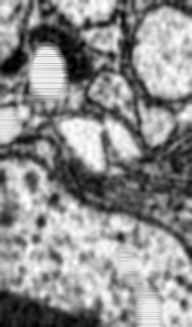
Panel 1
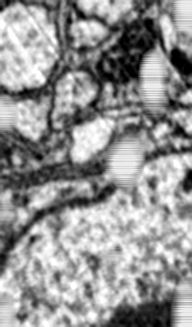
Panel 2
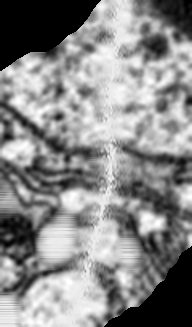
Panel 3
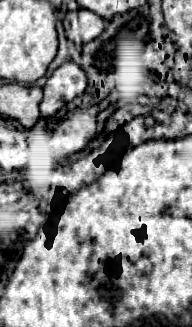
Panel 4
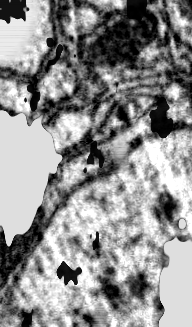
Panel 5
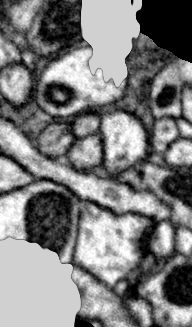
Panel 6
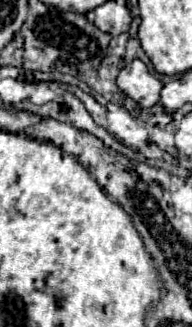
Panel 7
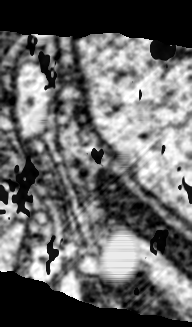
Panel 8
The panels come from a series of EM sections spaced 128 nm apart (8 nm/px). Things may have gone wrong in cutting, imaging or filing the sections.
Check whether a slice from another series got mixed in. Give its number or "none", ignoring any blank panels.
6

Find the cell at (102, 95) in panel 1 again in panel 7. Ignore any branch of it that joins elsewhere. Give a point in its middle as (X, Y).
(132, 80)

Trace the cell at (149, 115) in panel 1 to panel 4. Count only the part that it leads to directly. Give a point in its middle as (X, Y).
(17, 101)

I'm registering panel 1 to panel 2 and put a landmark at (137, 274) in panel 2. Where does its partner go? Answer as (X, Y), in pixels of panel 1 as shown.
(54, 274)

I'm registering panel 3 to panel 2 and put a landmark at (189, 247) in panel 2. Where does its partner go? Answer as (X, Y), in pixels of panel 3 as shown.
(95, 47)

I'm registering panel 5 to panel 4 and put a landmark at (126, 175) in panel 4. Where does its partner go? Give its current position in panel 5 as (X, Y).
(126, 177)

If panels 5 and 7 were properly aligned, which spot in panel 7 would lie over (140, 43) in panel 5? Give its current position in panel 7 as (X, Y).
(51, 46)

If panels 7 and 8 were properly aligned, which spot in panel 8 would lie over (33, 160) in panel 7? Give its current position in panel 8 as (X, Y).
(99, 100)

